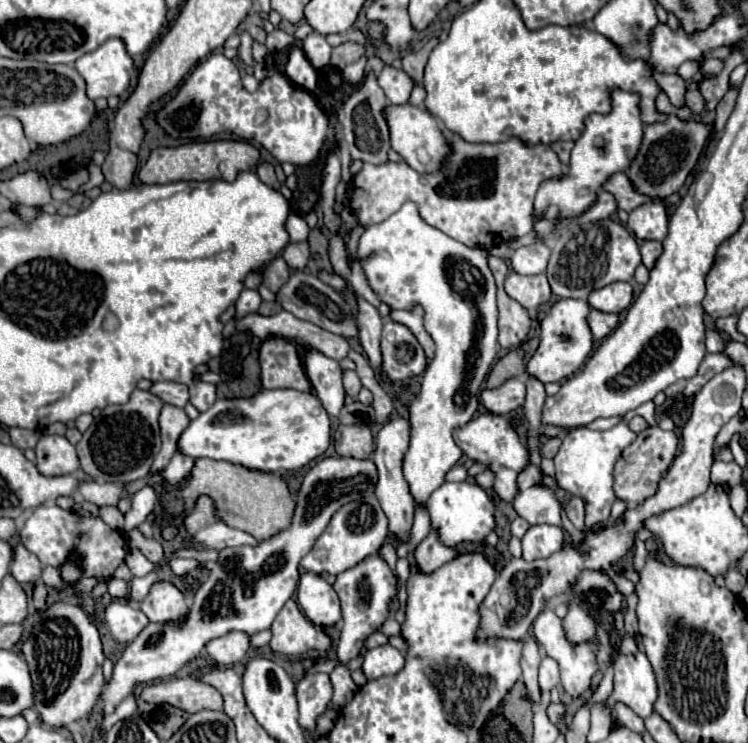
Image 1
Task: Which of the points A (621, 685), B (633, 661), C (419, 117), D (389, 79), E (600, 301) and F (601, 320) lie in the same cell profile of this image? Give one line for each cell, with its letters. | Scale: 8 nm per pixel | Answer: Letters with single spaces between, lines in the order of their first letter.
A B
C
D
E
F

